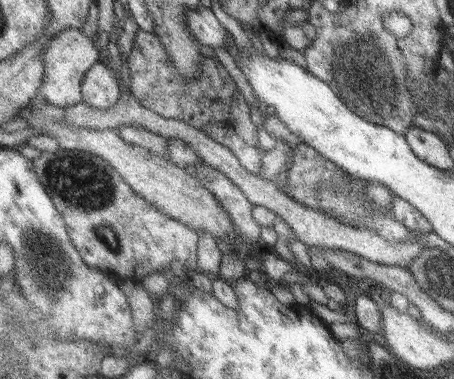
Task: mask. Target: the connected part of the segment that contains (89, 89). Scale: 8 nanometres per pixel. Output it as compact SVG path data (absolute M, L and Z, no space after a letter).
M95 63L82 83L83 103L97 109L113 107L121 99L121 82L109 64Z

